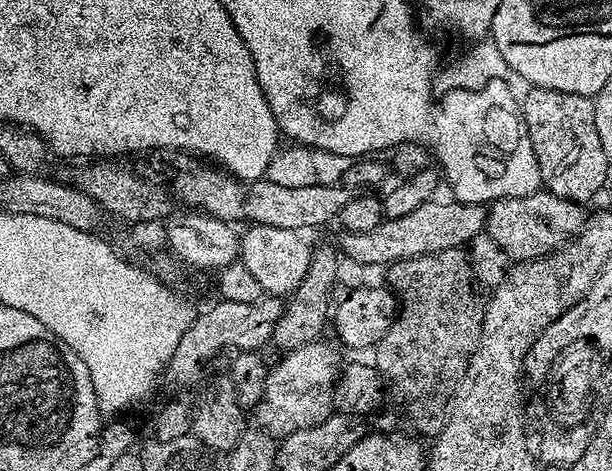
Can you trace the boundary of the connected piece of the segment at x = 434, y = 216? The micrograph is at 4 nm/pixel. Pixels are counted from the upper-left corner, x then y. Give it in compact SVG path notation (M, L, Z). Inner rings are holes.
M432 199L421 203L409 215L401 215L401 219L385 219L373 231L360 233L340 232L337 238L338 248L342 256L359 265L383 265L390 267L396 261L404 261L410 257L429 255L437 251L463 249L470 246L471 240L487 228L487 209L482 205L465 203L462 205L454 199L439 201Z

